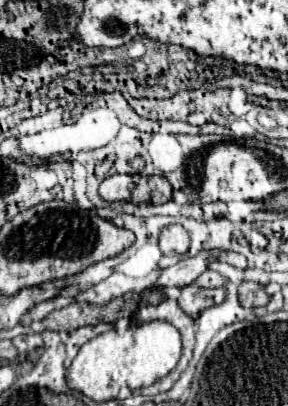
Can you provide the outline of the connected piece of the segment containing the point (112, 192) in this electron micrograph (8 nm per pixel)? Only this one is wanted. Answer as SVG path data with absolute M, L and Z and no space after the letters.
M114 174L102 180L98 192L106 202L116 202L116 200L130 200L132 188L134 180L130 174Z

